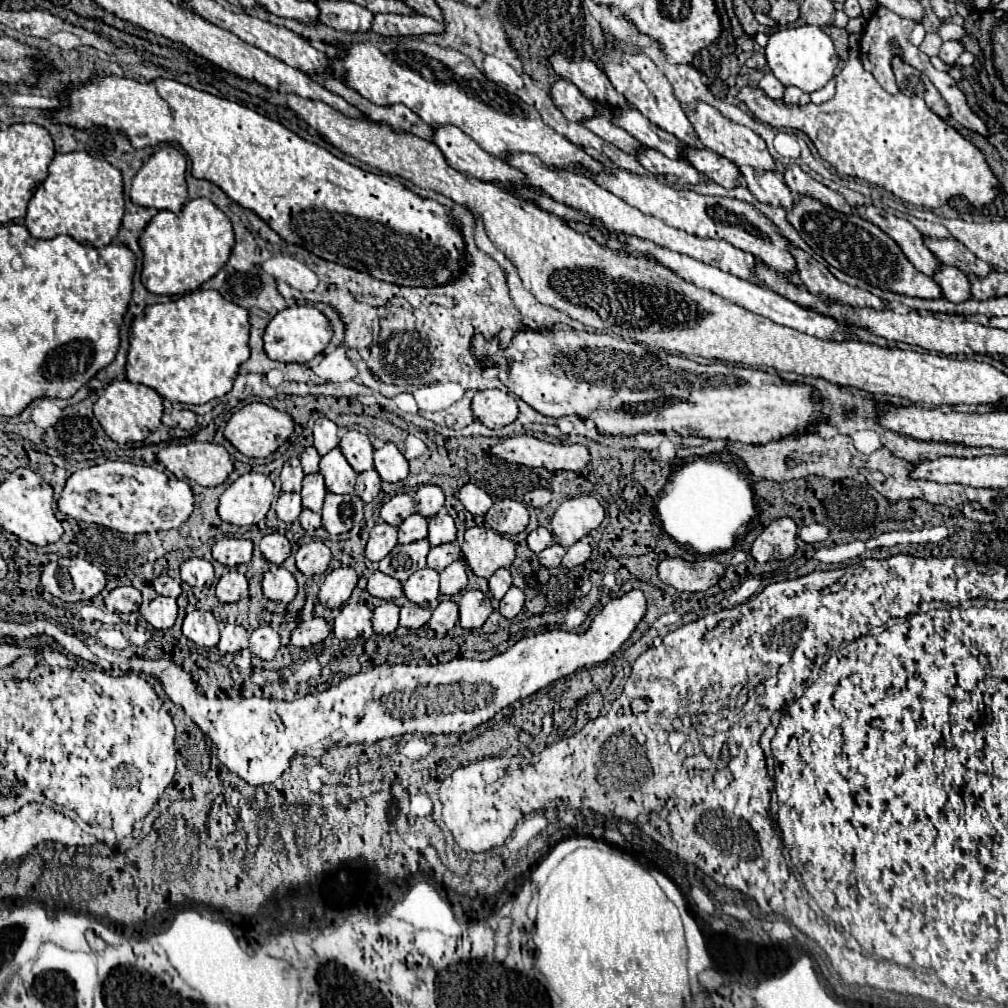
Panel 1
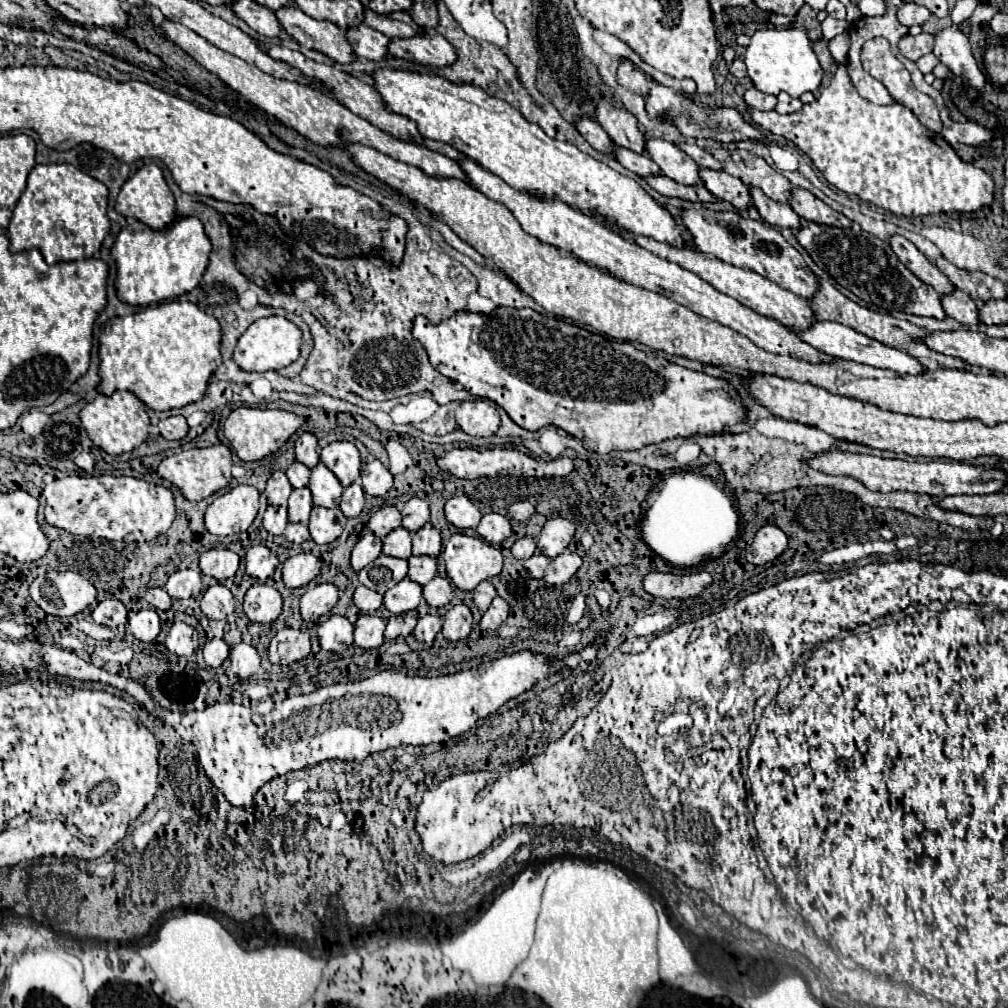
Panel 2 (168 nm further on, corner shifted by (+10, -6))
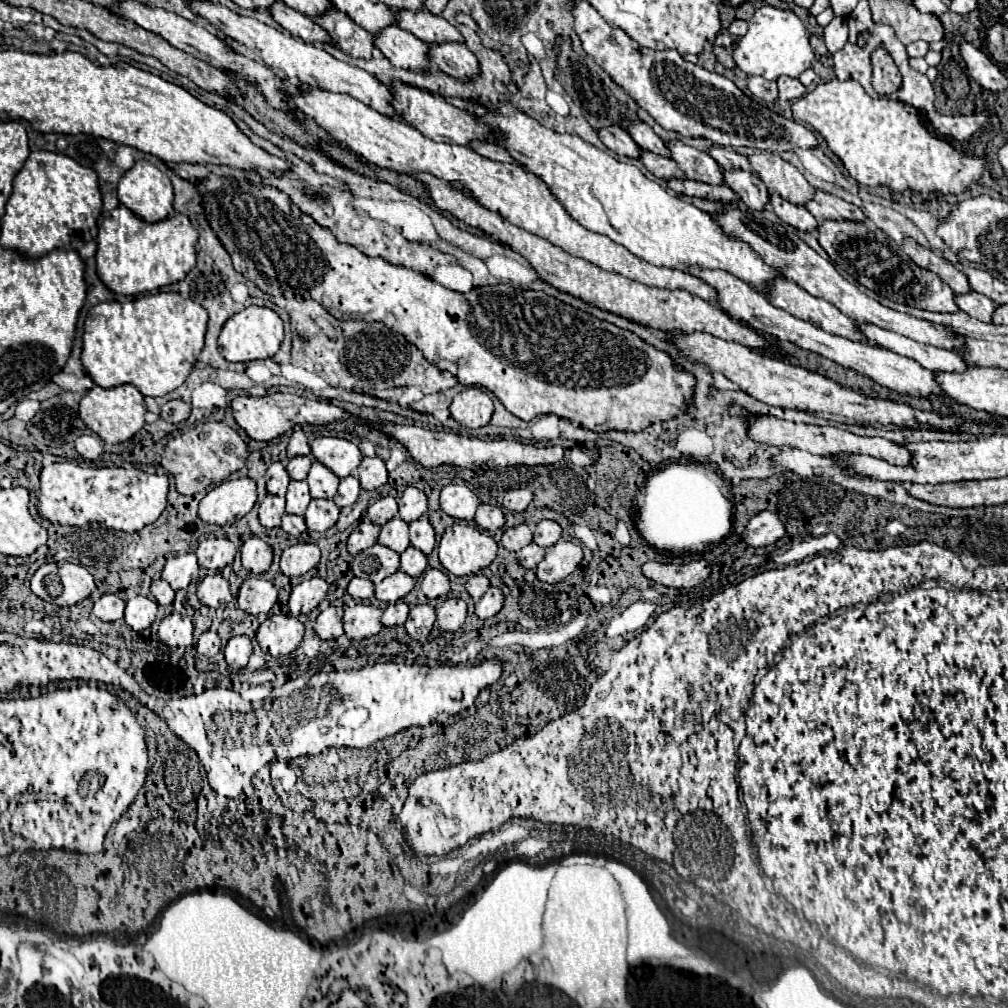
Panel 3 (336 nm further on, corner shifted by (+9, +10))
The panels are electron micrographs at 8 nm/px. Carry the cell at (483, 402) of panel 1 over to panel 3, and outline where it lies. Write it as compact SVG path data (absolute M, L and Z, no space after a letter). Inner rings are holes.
M468 386L462 392L458 392L450 404L452 418L468 428L480 428L486 426L492 418L494 404L486 390L478 386Z

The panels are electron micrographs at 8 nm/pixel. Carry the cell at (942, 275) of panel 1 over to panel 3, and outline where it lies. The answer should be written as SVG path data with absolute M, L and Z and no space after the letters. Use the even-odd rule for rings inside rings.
M972 290L968 294L954 296L954 302L958 304L958 308L962 312L966 312L966 314L982 320L982 322L992 322L992 312L996 310L996 304L990 298Z

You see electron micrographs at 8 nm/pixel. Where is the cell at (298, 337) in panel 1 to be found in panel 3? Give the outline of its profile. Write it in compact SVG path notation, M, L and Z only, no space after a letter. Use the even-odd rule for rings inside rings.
M248 306L234 314L222 328L218 346L228 362L250 362L260 358L272 358L284 340L284 320L278 312L266 306Z

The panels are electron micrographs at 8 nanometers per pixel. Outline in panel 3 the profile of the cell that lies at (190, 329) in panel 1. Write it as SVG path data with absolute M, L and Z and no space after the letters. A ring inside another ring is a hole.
M156 292L130 302L96 304L84 322L82 366L102 388L134 384L144 396L164 396L184 384L194 370L204 348L206 324L206 308L182 298L178 292Z

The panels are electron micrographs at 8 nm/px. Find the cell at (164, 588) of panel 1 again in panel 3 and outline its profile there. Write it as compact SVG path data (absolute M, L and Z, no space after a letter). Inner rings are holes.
M152 580L152 586L150 586L150 592L154 594L154 598L156 598L156 602L158 604L162 604L162 606L166 606L166 604L172 604L174 602L174 590L170 588L170 584L168 582L164 582L164 580Z

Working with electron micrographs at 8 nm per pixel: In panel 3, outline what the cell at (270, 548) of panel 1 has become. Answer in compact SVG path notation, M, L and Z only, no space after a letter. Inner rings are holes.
M252 536L248 538L244 544L242 544L242 566L248 570L248 572L254 572L254 574L262 574L270 568L272 564L272 546L266 544L262 538L258 536Z

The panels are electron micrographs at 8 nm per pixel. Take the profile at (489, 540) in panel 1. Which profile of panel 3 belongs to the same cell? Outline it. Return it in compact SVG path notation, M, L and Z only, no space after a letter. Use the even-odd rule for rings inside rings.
M454 522L442 534L438 546L438 558L442 566L454 576L478 574L490 566L498 554L494 538L468 522Z

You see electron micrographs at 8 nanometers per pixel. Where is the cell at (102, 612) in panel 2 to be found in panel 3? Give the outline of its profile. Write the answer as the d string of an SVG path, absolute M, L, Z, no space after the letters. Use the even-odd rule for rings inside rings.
M102 594L96 602L94 602L94 614L104 620L104 622L114 622L114 620L122 620L124 618L124 600L118 598L116 594Z

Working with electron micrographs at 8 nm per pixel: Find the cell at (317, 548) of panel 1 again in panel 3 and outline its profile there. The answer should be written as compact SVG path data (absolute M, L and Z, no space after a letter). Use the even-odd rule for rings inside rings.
M298 542L290 548L286 548L282 552L282 560L280 560L280 570L294 578L294 576L302 576L306 574L310 568L314 568L320 562L320 548L316 544L306 544L306 542Z

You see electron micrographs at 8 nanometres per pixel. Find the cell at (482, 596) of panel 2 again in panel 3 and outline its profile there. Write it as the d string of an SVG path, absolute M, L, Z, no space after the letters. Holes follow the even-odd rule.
M474 574L466 582L466 590L474 598L474 602L478 602L482 598L482 594L488 590L488 586L490 586L490 580L484 574Z

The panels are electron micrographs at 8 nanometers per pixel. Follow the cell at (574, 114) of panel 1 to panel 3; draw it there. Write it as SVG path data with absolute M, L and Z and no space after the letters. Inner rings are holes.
M620 126L614 128L600 128L598 130L600 140L606 144L606 148L610 148L612 152L620 154L620 156L630 156L630 158L638 158L638 144L630 138L628 132L624 132Z

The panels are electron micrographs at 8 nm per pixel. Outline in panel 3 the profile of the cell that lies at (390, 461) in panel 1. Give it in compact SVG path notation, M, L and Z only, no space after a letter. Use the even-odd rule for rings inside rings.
M380 456L364 458L360 462L360 466L356 468L356 476L358 476L360 486L364 490L376 490L388 482L388 470L386 470L386 464Z

